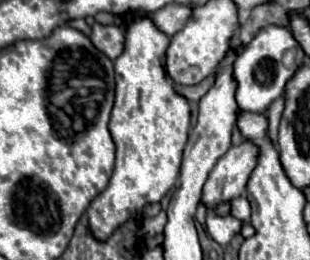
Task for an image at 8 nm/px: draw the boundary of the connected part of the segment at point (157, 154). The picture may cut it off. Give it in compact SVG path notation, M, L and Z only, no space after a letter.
M149 17L135 19L125 33L125 51L115 61L115 105L109 131L115 143L115 169L109 187L87 209L89 231L95 239L109 239L121 223L139 215L147 203L159 203L179 177L183 147L189 135L189 103L173 91L165 73L169 37Z

